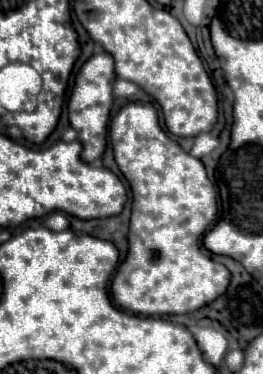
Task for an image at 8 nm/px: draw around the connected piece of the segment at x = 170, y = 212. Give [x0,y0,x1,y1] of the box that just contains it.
[109,103,231,315]

